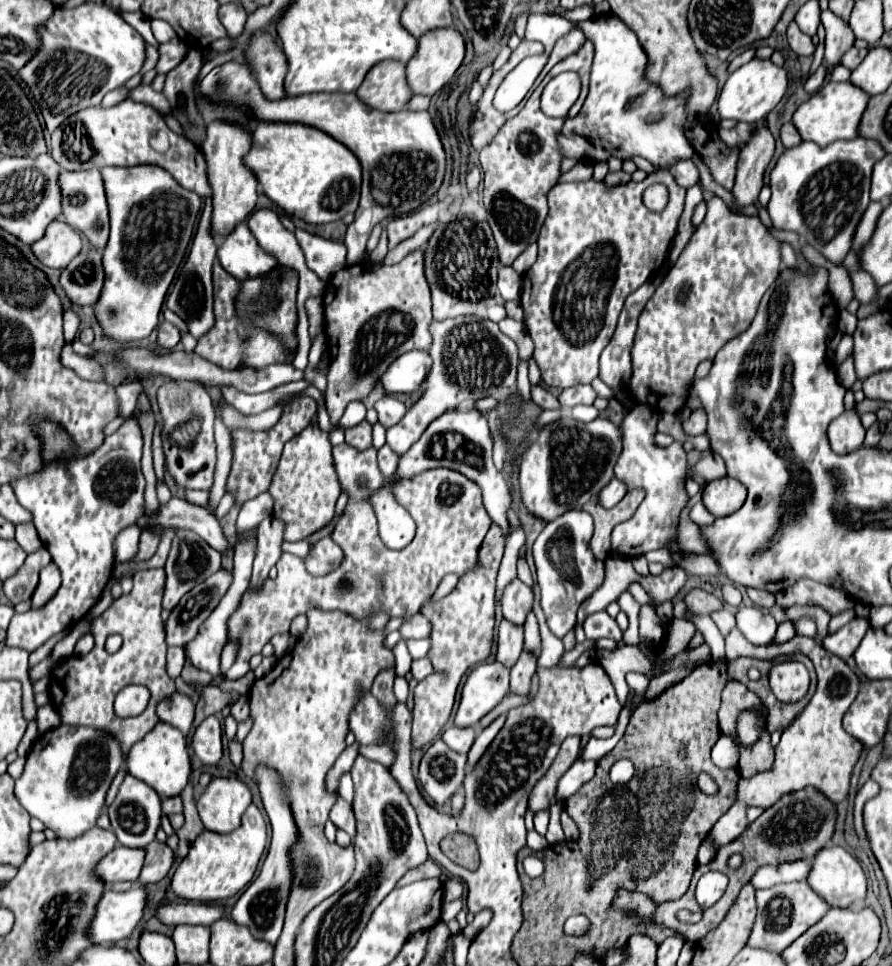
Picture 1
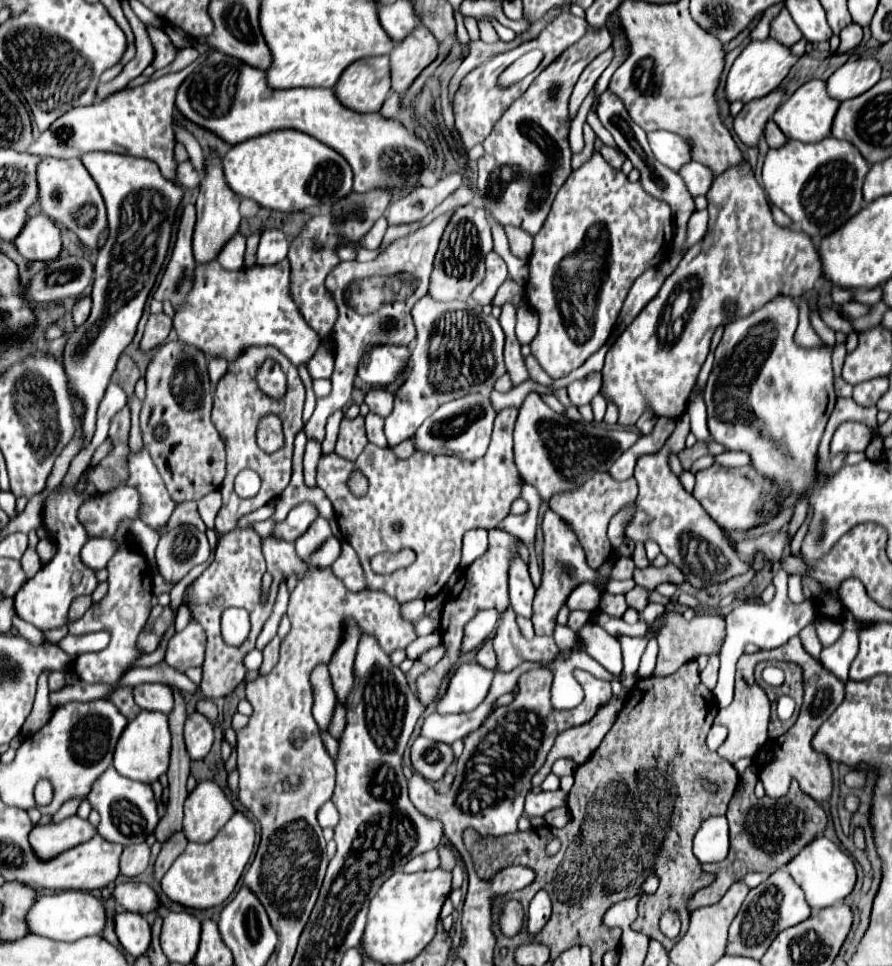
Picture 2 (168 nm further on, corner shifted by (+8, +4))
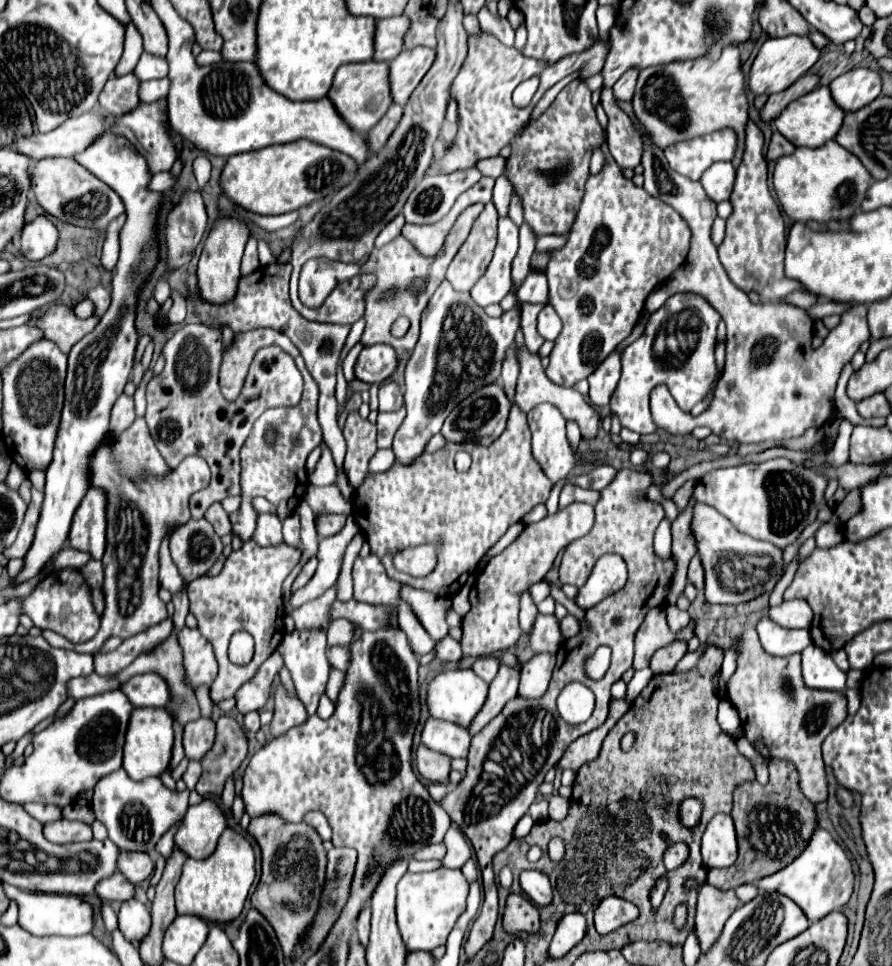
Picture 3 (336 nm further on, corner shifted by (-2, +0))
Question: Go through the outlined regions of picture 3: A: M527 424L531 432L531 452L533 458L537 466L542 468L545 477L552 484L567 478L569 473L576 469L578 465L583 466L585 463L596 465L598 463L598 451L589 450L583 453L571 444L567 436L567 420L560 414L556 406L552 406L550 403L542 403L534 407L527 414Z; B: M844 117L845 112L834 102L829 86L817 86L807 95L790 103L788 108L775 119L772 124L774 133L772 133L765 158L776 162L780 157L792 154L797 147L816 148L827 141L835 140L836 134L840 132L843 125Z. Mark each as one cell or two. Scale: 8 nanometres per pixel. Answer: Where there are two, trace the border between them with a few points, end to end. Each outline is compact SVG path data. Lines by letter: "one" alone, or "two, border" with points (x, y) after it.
A: one
B: two, border (774, 129), (779, 130), (796, 147)

